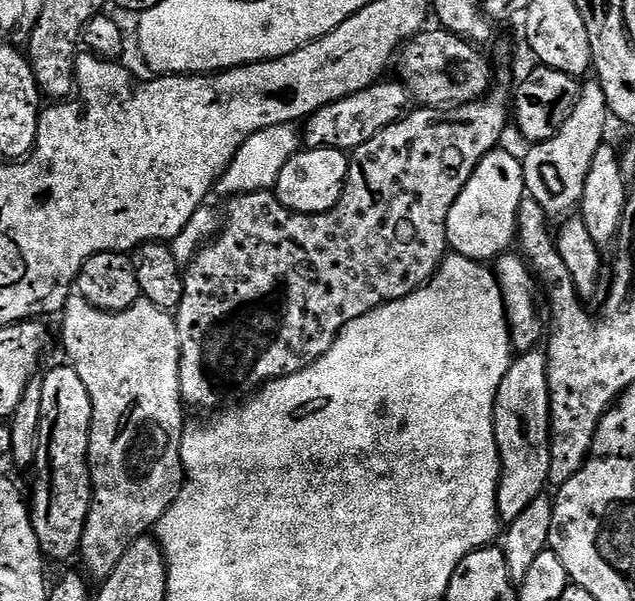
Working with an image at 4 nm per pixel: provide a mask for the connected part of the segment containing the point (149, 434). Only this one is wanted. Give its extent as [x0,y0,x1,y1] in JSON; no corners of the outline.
[60,293,187,580]

